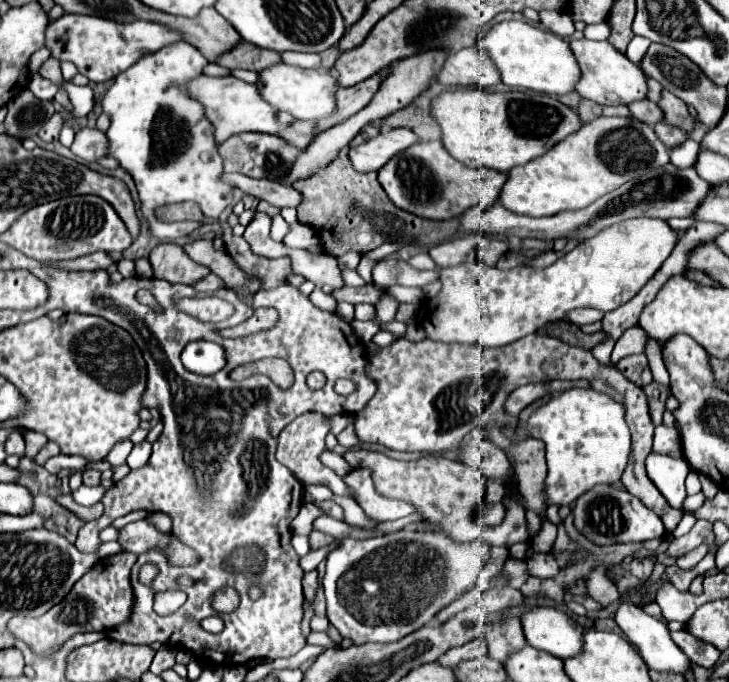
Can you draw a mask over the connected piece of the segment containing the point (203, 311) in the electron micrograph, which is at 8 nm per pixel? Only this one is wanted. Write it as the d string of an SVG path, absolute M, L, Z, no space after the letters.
M186 298L178 302L178 308L202 322L220 322L234 312L234 308L230 308L230 304L220 298Z

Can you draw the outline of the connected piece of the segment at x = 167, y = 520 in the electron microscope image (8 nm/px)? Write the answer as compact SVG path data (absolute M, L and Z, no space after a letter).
M154 512L149 513L146 517L146 520L149 520L155 525L155 527L165 533L170 533L172 529L172 520L171 518L163 513Z

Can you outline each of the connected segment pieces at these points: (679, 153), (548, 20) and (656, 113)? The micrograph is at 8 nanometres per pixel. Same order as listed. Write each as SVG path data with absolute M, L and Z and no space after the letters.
M686 140L670 150L670 162L678 168L688 168L694 164L698 152L700 152L700 144L696 140Z
M542 10L538 14L540 14L540 22L546 30L550 30L562 38L568 38L574 34L575 26L570 14L560 14L560 12L552 12L552 10Z
M636 100L628 106L630 114L646 124L656 124L658 120L662 120L662 110L658 108L658 104L650 102L650 100Z

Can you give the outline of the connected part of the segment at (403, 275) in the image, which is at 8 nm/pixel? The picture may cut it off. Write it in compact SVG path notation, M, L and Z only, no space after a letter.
M386 258L378 260L372 268L372 280L380 288L388 288L394 284L400 286L424 286L432 280L438 278L438 270L434 272L420 272L412 268L406 260L396 260L396 258Z

